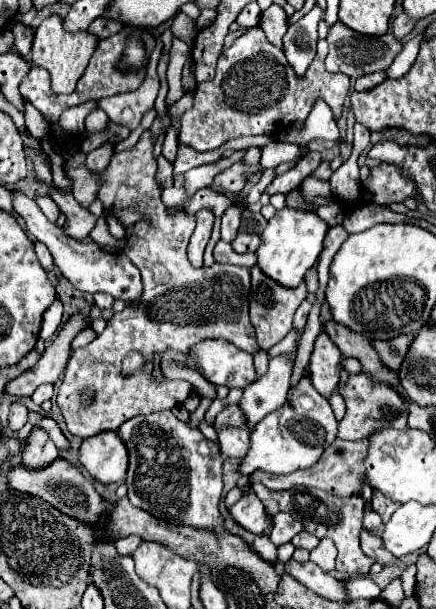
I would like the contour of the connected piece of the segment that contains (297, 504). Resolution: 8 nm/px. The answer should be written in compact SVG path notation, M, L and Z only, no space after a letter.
M260 482L252 484L254 494L262 500L268 512L288 512L296 520L302 520L306 532L318 536L318 538L330 538L334 540L338 548L338 558L336 558L336 572L340 574L358 574L366 576L375 561L366 556L360 548L358 534L362 530L362 514L364 514L364 500L358 496L350 496L346 500L338 496L312 496L306 488L294 488L294 490L284 490L284 492L272 492L264 488Z

